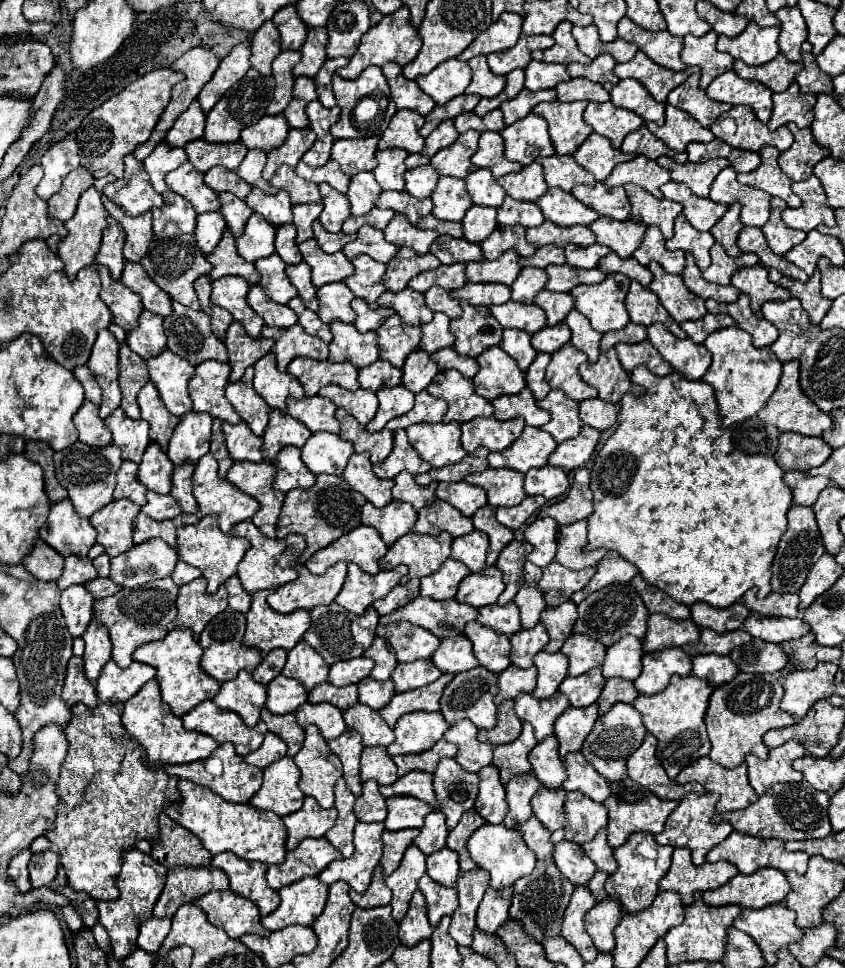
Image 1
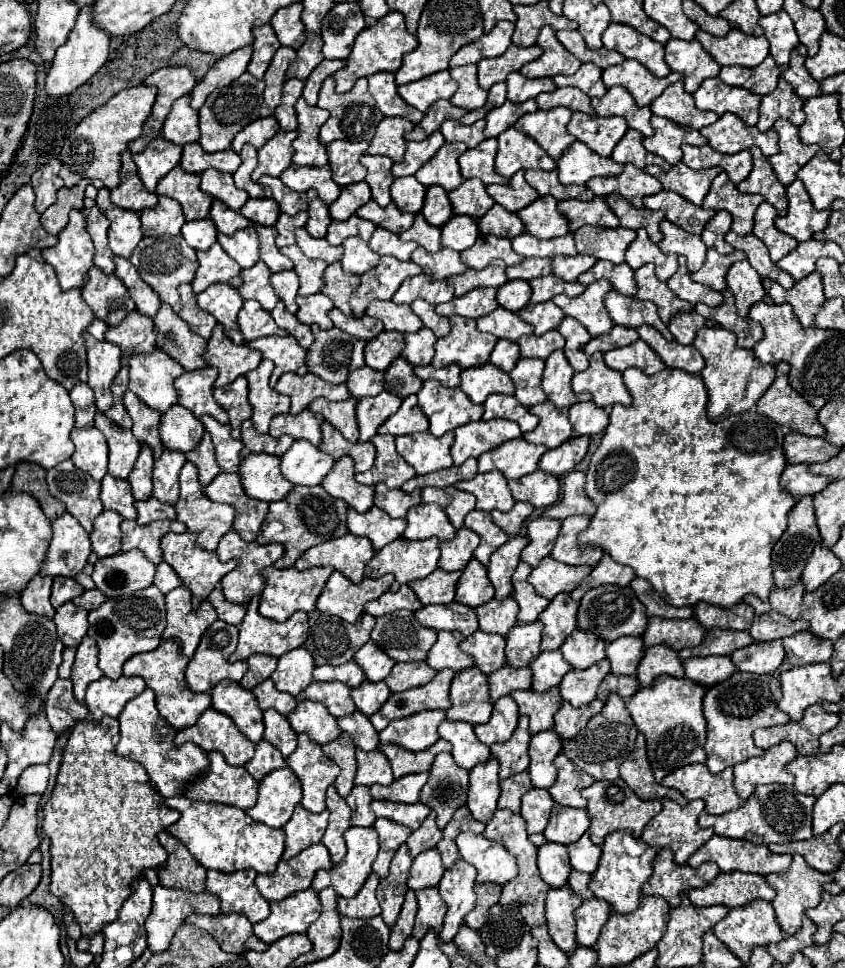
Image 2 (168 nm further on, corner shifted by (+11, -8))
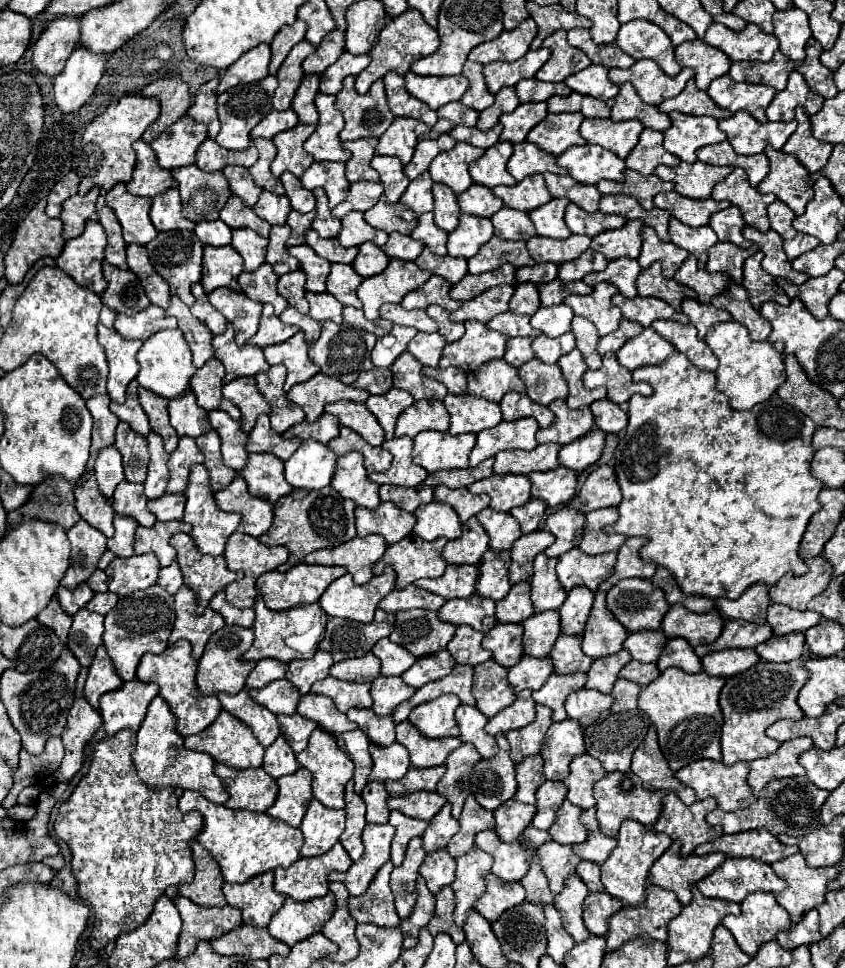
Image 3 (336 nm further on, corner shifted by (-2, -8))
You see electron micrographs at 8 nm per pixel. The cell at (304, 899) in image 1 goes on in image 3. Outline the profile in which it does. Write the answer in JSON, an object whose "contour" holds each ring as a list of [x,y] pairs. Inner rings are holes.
{"contour":[[[328,892],[322,898],[306,900],[306,902],[296,902],[292,898],[286,898],[284,906],[272,916],[268,924],[268,932],[276,940],[294,946],[296,942],[302,942],[312,934],[322,932],[326,920],[330,920],[334,902],[336,900],[332,892]]]}

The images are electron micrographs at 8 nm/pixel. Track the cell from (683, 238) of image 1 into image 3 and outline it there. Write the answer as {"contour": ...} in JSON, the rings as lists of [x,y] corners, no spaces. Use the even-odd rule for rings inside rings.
{"contour":[[[678,218],[670,220],[670,238],[676,246],[688,250],[690,254],[694,254],[698,258],[698,266],[706,268],[706,260],[708,260],[708,250],[710,246],[714,246],[718,242],[714,230],[710,226],[704,228],[690,228],[688,224],[680,222]]]}

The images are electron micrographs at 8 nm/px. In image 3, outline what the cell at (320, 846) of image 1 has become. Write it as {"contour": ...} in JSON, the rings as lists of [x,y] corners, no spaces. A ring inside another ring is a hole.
{"contour":[[[340,842],[322,856],[298,858],[290,868],[276,868],[274,888],[294,900],[312,900],[328,892],[328,874],[346,872],[352,860]]]}

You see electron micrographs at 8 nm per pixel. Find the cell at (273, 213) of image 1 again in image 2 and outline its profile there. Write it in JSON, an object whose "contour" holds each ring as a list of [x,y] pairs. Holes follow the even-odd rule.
{"contour":[[[249,198],[241,208],[241,214],[249,218],[253,224],[261,226],[275,226],[279,218],[279,206],[273,198]]]}

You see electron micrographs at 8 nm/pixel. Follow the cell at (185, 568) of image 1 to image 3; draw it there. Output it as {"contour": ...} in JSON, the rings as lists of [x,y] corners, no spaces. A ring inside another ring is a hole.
{"contour":[[[172,562],[170,566],[162,568],[160,574],[158,574],[158,586],[162,586],[166,592],[170,594],[176,594],[182,586],[182,572],[180,572],[180,566],[176,562]]]}

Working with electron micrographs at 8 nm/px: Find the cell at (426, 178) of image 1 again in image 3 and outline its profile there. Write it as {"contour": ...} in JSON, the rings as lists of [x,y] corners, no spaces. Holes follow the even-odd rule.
{"contour":[[[428,172],[420,174],[416,180],[410,182],[410,186],[406,188],[406,192],[402,194],[400,202],[406,204],[408,208],[412,208],[416,212],[416,216],[432,212],[434,208],[434,198],[432,198],[432,178]]]}

